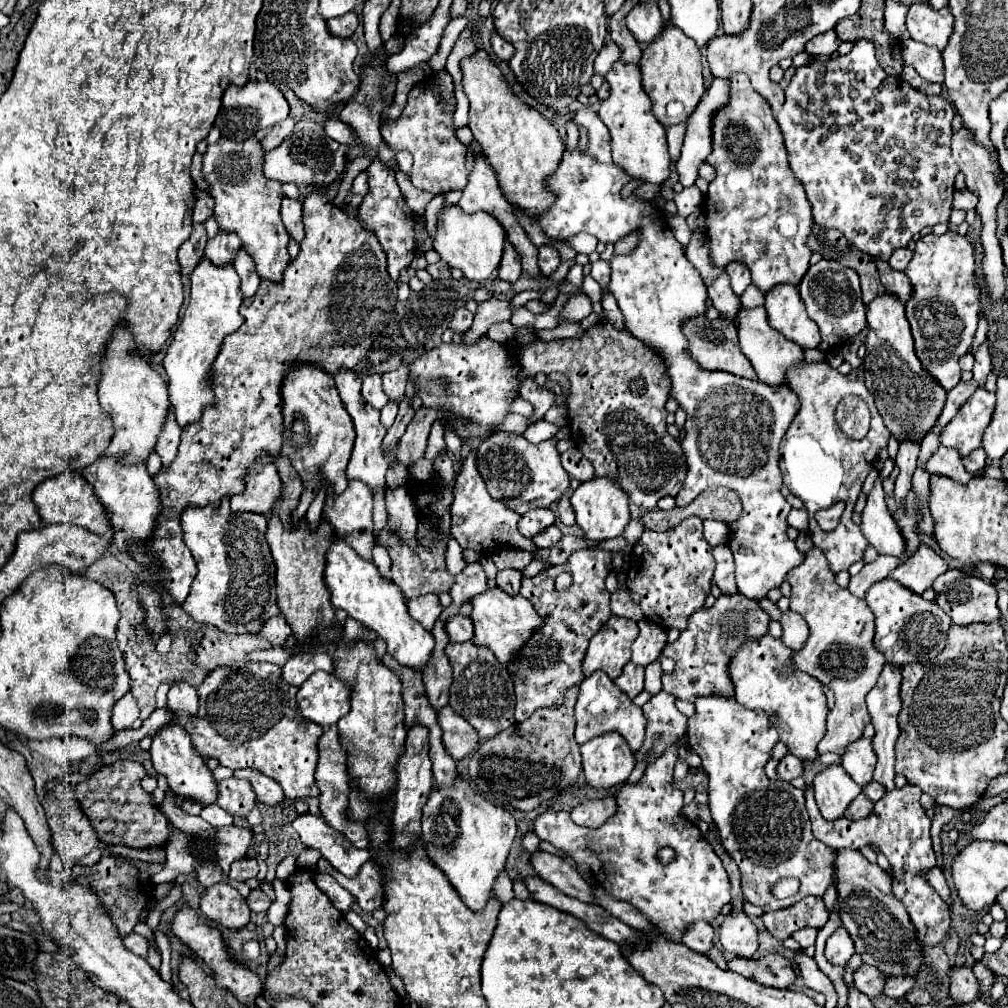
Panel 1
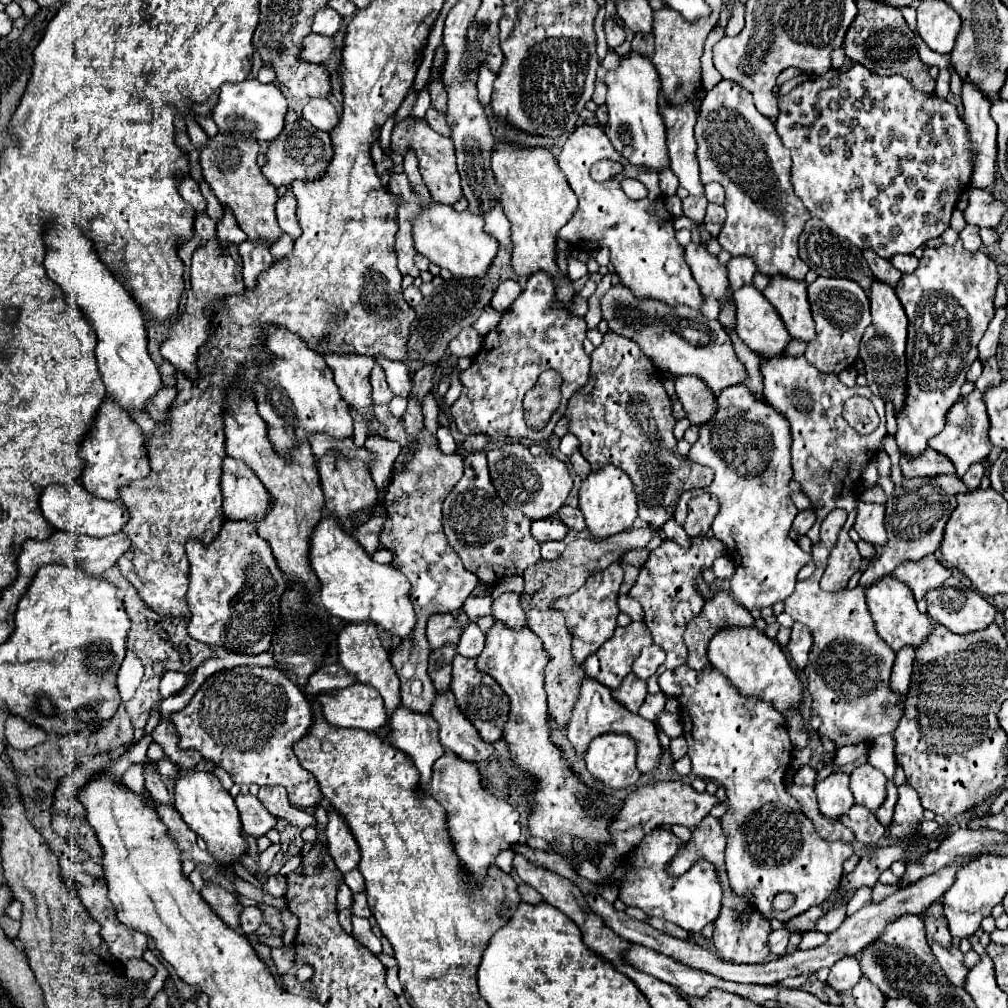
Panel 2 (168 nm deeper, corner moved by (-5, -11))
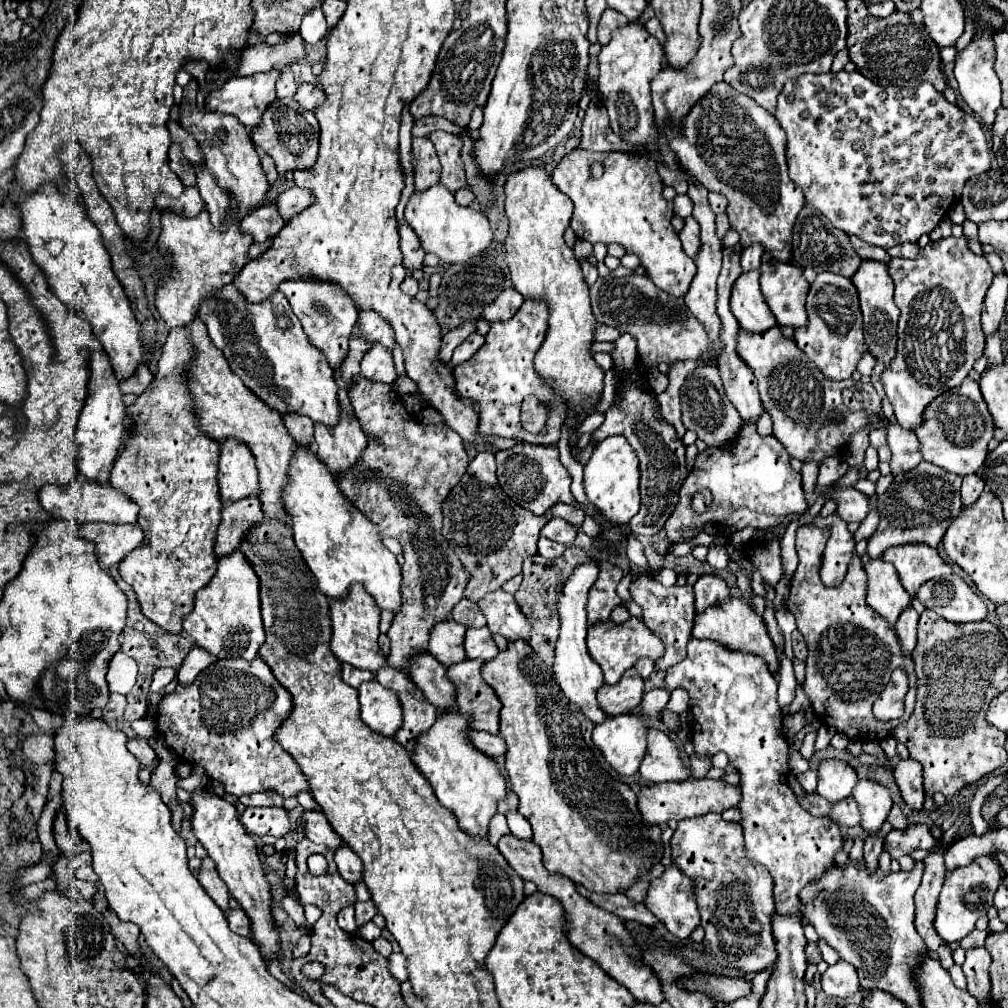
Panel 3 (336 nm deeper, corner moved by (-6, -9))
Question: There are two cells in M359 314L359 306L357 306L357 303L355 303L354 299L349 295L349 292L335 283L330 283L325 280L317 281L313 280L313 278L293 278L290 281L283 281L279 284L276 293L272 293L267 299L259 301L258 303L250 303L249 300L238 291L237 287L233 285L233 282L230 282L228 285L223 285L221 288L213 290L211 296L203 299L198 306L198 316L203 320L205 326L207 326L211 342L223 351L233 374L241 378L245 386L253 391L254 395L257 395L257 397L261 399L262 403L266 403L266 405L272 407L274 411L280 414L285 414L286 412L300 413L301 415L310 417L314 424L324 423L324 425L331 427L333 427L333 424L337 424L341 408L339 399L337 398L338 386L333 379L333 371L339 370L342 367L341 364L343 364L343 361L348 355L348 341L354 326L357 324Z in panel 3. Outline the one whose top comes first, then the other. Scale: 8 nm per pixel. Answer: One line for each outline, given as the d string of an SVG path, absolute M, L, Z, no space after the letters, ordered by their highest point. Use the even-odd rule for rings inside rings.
M293 278L290 281L283 281L279 284L278 290L285 295L293 314L299 318L312 345L322 351L330 367L339 370L348 355L348 341L360 314L359 306L349 292L335 283L317 281L313 278Z
M230 282L213 290L209 298L199 303L198 316L207 326L211 342L225 354L233 374L241 378L262 403L280 414L290 412L307 415L314 424L324 423L331 427L337 424L341 407L337 398L338 386L333 379L334 369L330 367L322 351L312 345L282 291L277 290L258 303L250 303L233 282Z

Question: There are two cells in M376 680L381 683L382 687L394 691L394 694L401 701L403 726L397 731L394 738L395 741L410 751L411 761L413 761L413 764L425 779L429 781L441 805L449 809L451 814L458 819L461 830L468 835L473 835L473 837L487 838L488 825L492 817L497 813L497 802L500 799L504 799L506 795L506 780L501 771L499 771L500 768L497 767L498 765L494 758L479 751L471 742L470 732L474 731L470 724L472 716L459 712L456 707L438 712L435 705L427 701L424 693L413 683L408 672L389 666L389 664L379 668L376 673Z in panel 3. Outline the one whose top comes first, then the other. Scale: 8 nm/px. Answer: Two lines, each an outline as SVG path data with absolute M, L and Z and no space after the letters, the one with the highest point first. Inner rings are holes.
M386 664L377 671L376 680L382 687L394 691L401 701L403 726L397 731L394 739L412 752L417 736L429 730L437 718L438 711L413 683L408 672Z
M456 707L438 712L429 730L417 736L410 756L431 784L437 800L458 819L461 830L473 837L487 838L488 825L497 813L497 802L506 795L506 780L494 758L479 751L471 742L470 732L474 731L471 720L470 714L463 714Z

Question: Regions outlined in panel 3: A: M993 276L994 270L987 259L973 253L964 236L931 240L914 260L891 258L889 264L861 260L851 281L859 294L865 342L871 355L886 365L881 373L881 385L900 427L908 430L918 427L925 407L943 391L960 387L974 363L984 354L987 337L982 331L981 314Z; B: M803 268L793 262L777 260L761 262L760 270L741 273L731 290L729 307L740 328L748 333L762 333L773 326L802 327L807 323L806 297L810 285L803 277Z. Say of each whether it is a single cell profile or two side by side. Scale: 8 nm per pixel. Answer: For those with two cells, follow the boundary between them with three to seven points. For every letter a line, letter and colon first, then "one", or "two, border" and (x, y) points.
A: two, border (888, 264), (887, 272), (893, 283), (893, 302), (899, 310), (895, 350), (888, 366)
B: two, border (760, 270), (759, 287), (777, 325)

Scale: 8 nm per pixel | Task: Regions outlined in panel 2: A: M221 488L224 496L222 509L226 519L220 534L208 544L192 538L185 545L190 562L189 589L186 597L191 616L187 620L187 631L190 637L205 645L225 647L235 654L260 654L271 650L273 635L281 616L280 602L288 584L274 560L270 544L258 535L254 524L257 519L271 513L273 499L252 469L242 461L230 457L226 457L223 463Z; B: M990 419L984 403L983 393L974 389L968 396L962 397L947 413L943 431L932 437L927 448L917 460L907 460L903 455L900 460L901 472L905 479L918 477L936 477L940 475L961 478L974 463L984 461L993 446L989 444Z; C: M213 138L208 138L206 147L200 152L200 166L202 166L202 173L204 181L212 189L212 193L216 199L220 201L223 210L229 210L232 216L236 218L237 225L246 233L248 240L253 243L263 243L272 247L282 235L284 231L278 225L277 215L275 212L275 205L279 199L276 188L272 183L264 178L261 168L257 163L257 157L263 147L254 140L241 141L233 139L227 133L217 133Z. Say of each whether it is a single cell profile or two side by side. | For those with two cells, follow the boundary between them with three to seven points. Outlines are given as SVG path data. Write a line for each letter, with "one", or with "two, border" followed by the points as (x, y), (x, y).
A: two, border (226, 519), (250, 519), (253, 521)
B: two, border (928, 446), (943, 454), (954, 466), (957, 475)
C: one

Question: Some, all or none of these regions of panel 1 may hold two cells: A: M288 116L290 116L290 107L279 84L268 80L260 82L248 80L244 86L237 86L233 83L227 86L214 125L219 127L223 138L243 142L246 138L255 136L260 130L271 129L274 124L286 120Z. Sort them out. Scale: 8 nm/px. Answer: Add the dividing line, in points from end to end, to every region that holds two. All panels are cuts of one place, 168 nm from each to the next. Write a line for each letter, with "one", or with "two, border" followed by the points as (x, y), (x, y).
A: one

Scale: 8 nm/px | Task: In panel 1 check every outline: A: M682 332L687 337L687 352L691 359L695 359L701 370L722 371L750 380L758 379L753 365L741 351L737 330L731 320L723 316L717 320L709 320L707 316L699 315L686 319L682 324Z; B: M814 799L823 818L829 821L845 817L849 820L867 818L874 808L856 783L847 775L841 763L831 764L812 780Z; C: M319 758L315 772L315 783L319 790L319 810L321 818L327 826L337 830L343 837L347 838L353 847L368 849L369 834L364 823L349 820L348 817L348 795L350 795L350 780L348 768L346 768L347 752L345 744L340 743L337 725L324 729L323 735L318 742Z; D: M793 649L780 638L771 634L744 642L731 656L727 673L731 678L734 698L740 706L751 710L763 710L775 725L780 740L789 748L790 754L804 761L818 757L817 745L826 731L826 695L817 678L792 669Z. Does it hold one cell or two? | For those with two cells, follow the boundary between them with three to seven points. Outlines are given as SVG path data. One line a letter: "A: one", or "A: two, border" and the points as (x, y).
A: one
B: two, border (861, 793), (845, 809), (842, 814), (843, 816)
C: one
D: one

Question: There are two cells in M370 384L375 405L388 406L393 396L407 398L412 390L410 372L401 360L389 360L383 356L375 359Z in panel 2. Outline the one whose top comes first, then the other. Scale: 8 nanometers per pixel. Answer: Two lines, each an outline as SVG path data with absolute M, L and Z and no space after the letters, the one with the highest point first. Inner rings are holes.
M383 356L375 359L375 362L380 364L381 369L385 371L385 377L390 390L392 390L393 396L396 397L409 397L412 390L412 384L410 383L410 372L401 363L401 360L389 360Z
M375 362L372 368L370 384L373 404L388 406L388 403L392 401L393 393L389 388L387 378L385 377L385 371L381 369L378 362Z

